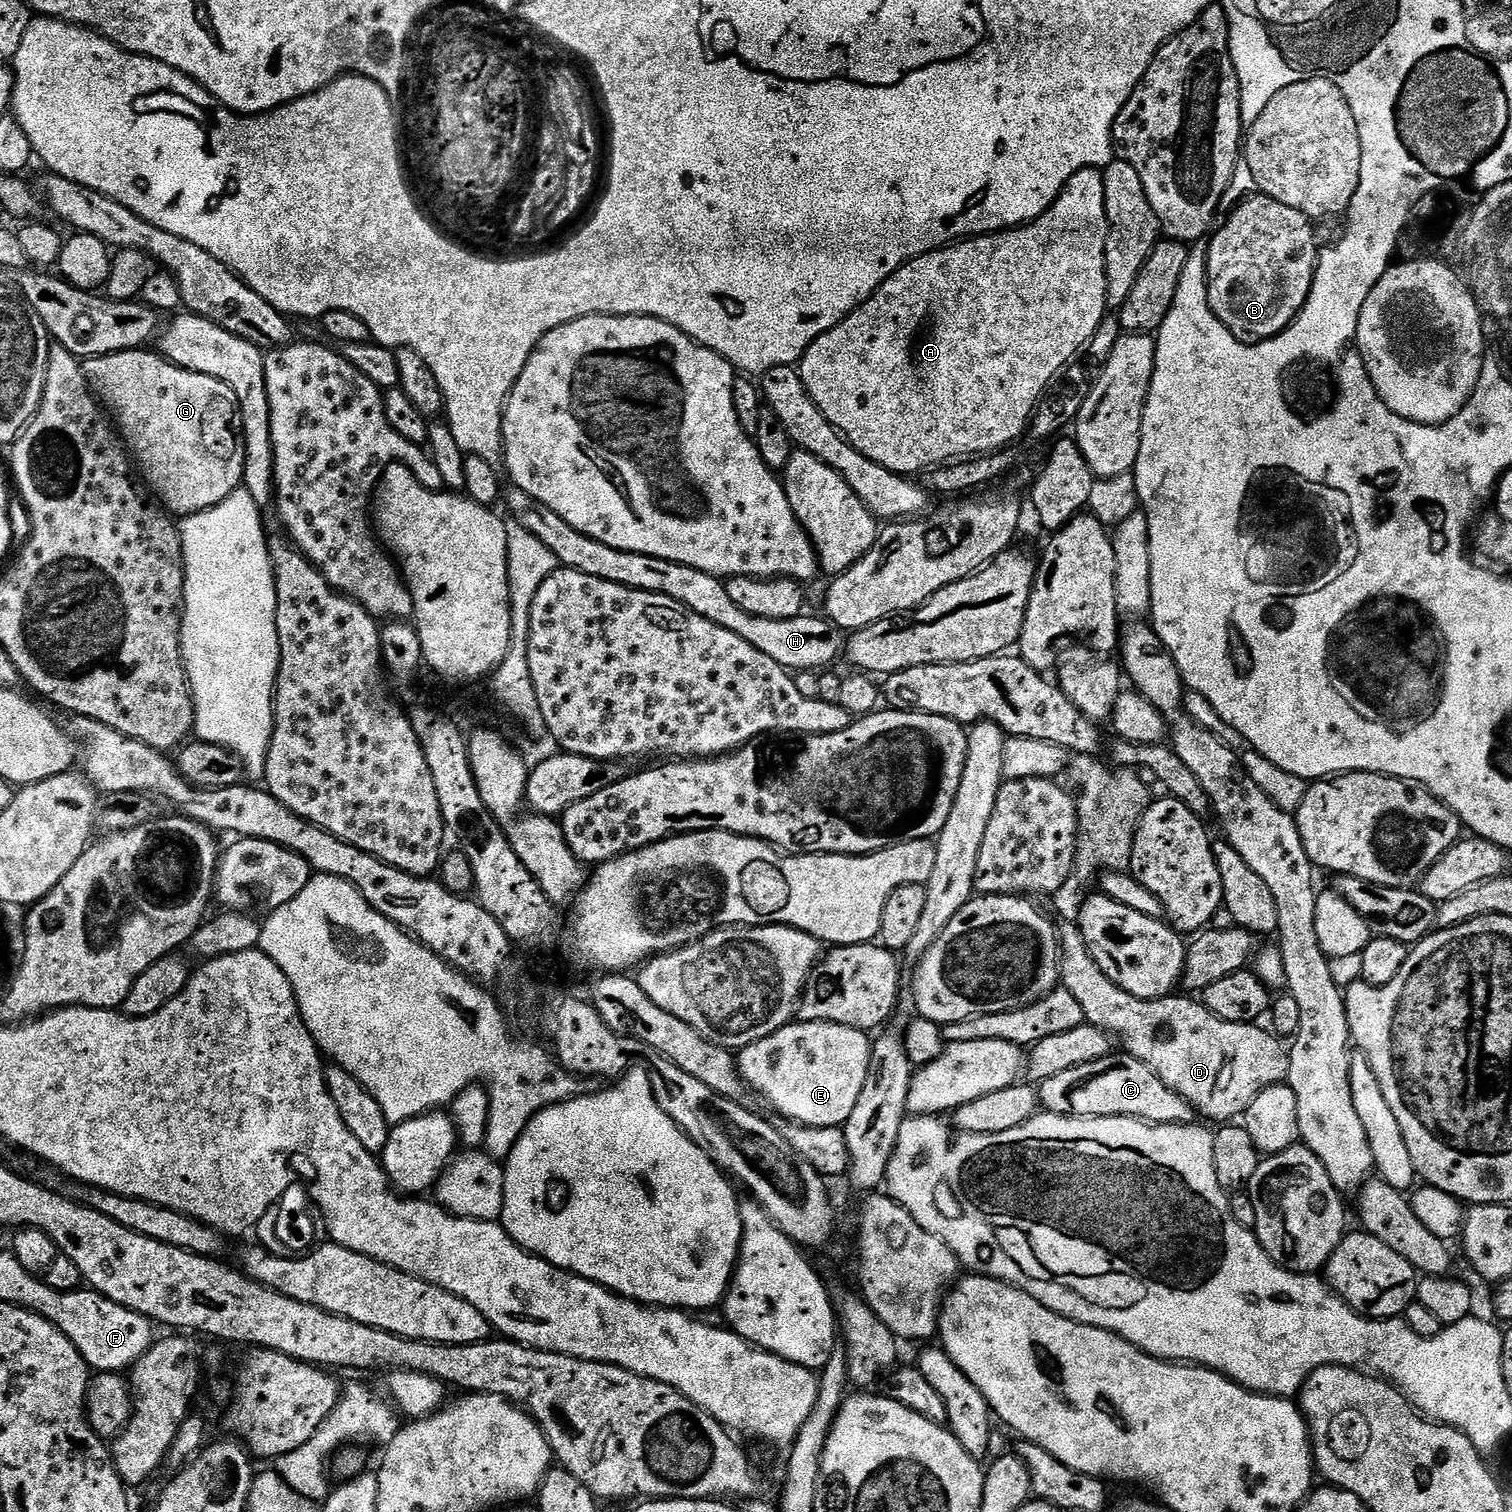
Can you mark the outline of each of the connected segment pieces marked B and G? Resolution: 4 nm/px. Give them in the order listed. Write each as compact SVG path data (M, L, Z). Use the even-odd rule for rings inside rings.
M1263 194L1253 195L1254 198L1242 203L1225 222L1224 226L1213 233L1209 239L1210 246L1207 245L1205 255L1205 279L1208 305L1212 312L1222 323L1233 333L1244 338L1253 338L1256 340L1268 339L1284 331L1289 324L1295 320L1301 309L1304 308L1308 300L1309 292L1312 289L1312 283L1316 277L1316 262L1318 259L1318 247L1316 248L1316 232L1313 223L1301 211L1294 210L1293 207L1285 206L1276 199L1270 199Z
M152 350L87 357L83 361L84 373L96 399L110 413L119 435L126 441L127 451L134 457L139 475L148 479L147 487L154 496L156 491L155 499L173 517L193 516L218 506L222 498L243 485L246 446L240 403L226 382L180 368L158 358L155 351L148 351Z

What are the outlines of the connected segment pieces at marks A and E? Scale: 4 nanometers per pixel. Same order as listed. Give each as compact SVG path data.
M1083 168L1078 170L1078 174L1074 174L1074 178L1070 178L1070 182L1066 182L1066 186L1060 192L1060 197L1044 211L1036 220L1031 220L1029 224L1022 224L1018 228L1009 228L1003 232L994 232L986 236L974 236L965 238L959 242L953 242L945 247L922 254L918 258L908 260L894 274L890 274L886 278L886 282L882 282L882 286L878 286L878 290L874 290L874 294L870 299L857 306L849 316L842 318L842 322L838 322L838 326L834 326L830 330L826 330L826 334L815 337L809 343L808 349L803 352L798 361L798 371L802 382L806 386L806 390L810 394L810 398L818 406L818 410L822 410L822 414L832 423L840 432L840 434L848 439L854 446L854 450L858 450L862 454L866 454L866 458L870 458L874 462L878 462L878 466L886 466L886 470L898 472L901 474L917 474L923 473L925 470L931 470L945 462L955 461L957 458L967 458L970 456L987 456L989 452L996 452L999 448L1007 448L1017 443L1016 439L1020 435L1029 431L1032 423L1032 415L1035 414L1036 408L1044 399L1046 393L1053 387L1056 375L1079 354L1084 348L1084 343L1095 334L1100 328L1100 323L1104 320L1104 312L1109 311L1106 302L1106 266L1104 265L1104 255L1106 254L1106 242L1108 236L1107 208L1106 208L1106 190L1103 189L1103 171L1098 168Z
M793 1022L762 1038L757 1044L747 1044L739 1049L738 1067L744 1083L777 1112L777 1117L806 1126L838 1128L848 1121L854 1110L854 1102L858 1102L858 1094L862 1094L862 1086L866 1086L871 1053L872 1040L869 1033L841 1024Z

